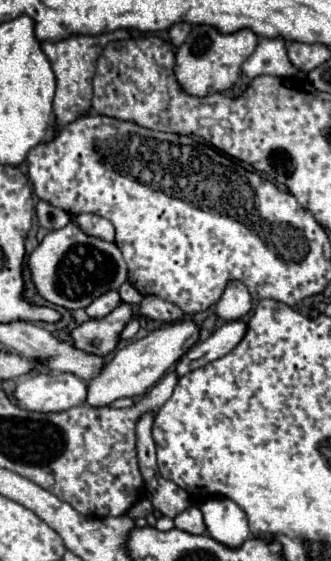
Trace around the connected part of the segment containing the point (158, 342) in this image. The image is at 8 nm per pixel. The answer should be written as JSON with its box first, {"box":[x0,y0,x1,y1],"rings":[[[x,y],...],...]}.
{"box":[88,320,200,406],"rings":[[[178,320],[164,324],[140,340],[132,340],[120,348],[114,358],[104,366],[104,370],[88,382],[88,404],[90,406],[108,406],[118,398],[136,398],[146,394],[176,362],[184,356],[200,338],[200,326],[194,320]]]}

